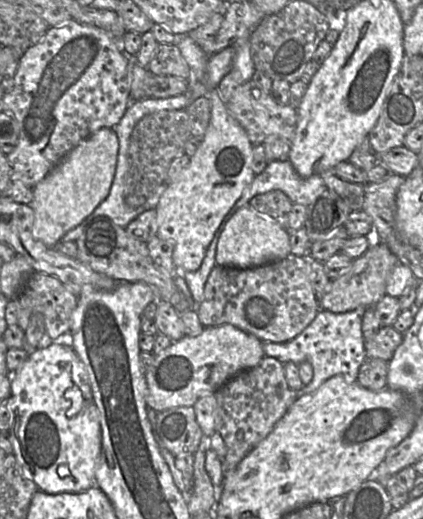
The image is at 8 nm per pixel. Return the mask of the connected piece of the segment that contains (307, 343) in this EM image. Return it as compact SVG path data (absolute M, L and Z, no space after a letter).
M367 307L345 313L320 310L315 319L295 338L284 343L263 342L265 356L273 357L282 364L293 362L297 366L308 362L313 368L312 381L302 387L297 396L315 392L328 379L342 375L348 383L357 382L361 365L367 358L362 335L362 320Z

